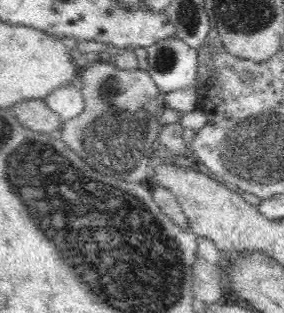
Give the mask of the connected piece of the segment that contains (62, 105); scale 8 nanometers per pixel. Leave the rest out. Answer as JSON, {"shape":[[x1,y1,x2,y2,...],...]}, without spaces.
{"shape":[[64,85,55,88,49,96,46,96,45,102,53,112,60,116,63,124,67,120,79,116,84,109,84,96,82,89,77,89,73,85]]}

